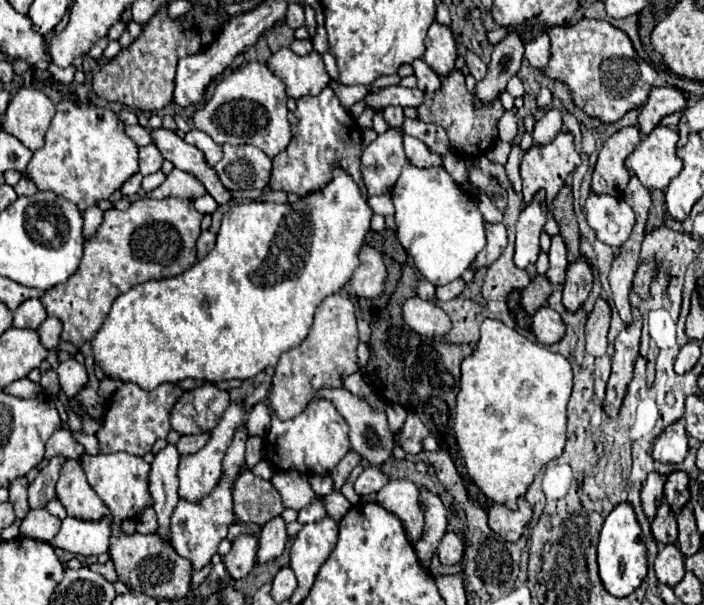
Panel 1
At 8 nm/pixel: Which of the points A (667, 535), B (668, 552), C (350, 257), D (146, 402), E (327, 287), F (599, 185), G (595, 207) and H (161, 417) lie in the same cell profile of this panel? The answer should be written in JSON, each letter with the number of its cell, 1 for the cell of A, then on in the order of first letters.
{"A":1,"B":2,"C":3,"D":4,"E":3,"F":5,"G":6,"H":4}

